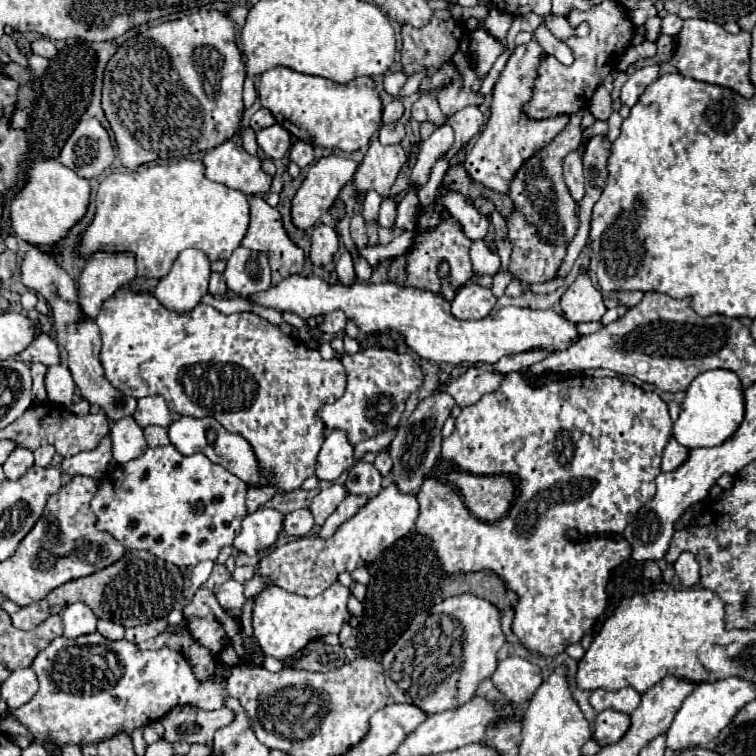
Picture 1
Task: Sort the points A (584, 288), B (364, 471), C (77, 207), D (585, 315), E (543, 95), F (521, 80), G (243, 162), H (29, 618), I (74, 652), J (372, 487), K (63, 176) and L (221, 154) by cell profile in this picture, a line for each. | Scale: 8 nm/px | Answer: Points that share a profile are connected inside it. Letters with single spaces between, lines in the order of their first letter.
A D
B J
C K
E
F
G L
H
I

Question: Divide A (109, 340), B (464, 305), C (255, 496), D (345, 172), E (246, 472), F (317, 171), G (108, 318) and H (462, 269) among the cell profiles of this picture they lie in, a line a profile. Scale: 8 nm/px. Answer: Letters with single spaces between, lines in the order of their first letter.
A G
B
C
D F
E
H

